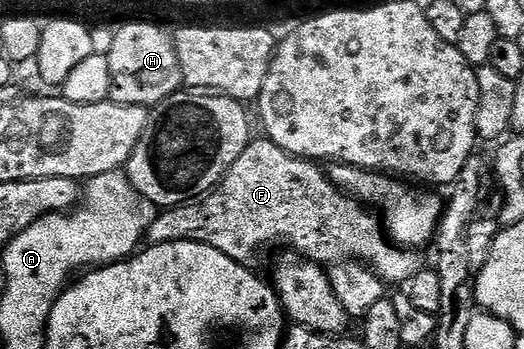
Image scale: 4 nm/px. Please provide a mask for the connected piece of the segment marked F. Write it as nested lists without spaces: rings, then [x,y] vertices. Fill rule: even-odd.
[[[257,138],[250,139],[247,150],[243,150],[243,154],[239,154],[239,158],[231,166],[231,170],[227,175],[221,179],[221,183],[204,198],[191,200],[188,204],[179,204],[176,208],[166,208],[158,211],[155,222],[151,222],[151,226],[147,233],[148,243],[150,245],[170,244],[176,240],[190,240],[191,242],[199,242],[200,244],[209,244],[215,250],[227,254],[227,258],[231,258],[235,262],[239,262],[246,266],[256,265],[257,255],[259,255],[268,244],[285,244],[281,246],[288,246],[292,251],[296,252],[298,256],[303,256],[306,260],[310,260],[311,262],[315,262],[322,266],[332,266],[343,260],[360,260],[362,264],[368,264],[375,275],[381,280],[384,280],[386,285],[389,286],[408,285],[409,280],[415,278],[415,274],[421,272],[423,267],[423,261],[421,261],[422,253],[411,248],[402,248],[394,244],[393,241],[389,239],[382,221],[378,219],[378,217],[376,220],[376,218],[372,216],[374,213],[370,211],[366,205],[362,204],[361,201],[353,199],[348,192],[338,188],[326,173],[324,176],[324,174],[317,169],[320,167],[318,167],[314,161],[303,160],[300,156],[292,156],[291,153],[283,151],[279,146],[275,146],[275,142],[271,142],[268,138],[260,139],[261,140],[257,140]]]

